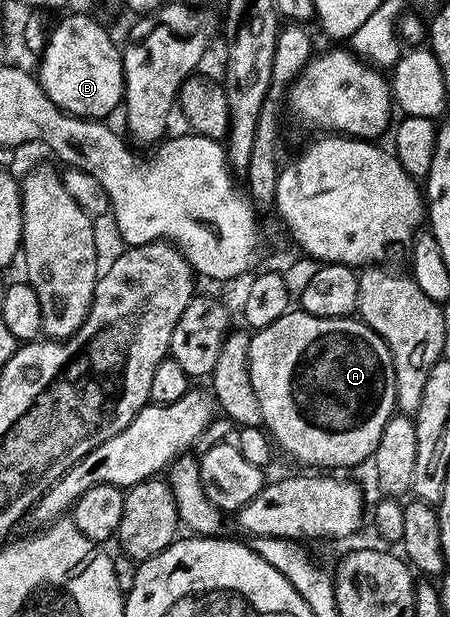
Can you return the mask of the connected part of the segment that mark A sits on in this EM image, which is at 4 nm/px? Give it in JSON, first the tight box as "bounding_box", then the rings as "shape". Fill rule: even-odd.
{"bounding_box":[247,311,396,465],"shape":[[[289,311],[277,323],[251,333],[247,366],[272,442],[307,465],[359,465],[366,457],[368,460],[381,439],[381,431],[385,431],[385,423],[396,412],[395,372],[389,347],[377,331],[354,316],[318,317]]]}

